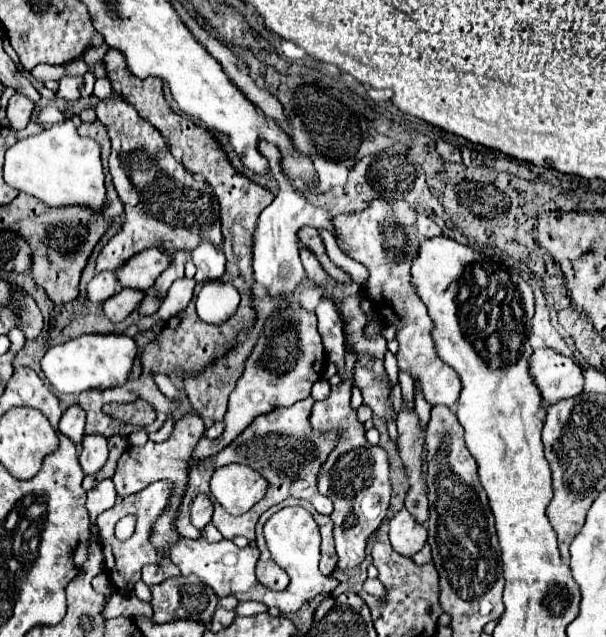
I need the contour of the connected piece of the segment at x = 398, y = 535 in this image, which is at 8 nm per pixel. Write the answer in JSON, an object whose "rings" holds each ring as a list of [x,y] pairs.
{"rings":[[[402,508],[390,520],[390,544],[398,554],[412,556],[426,544],[428,532],[422,524],[418,524],[406,508]]]}

